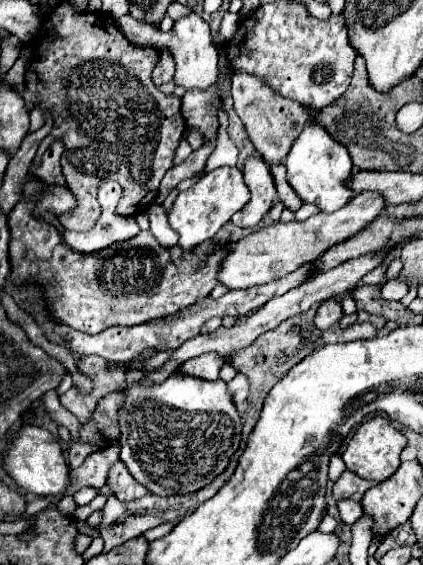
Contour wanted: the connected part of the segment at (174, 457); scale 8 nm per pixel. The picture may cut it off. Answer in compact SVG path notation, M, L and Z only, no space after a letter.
M174 372L166 384L154 386L150 382L132 382L126 386L126 392L126 408L120 412L120 460L130 474L156 496L180 496L206 488L226 470L232 454L240 448L242 418L224 380L206 382Z

